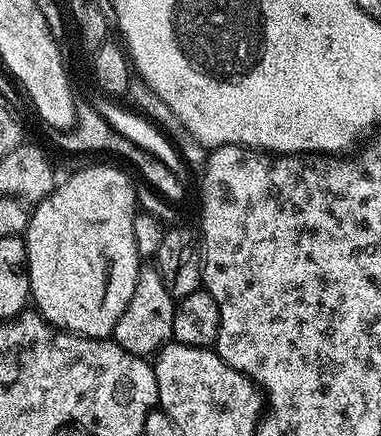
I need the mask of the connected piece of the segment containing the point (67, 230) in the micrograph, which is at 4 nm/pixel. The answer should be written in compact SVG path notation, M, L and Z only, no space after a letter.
M83 167L64 183L62 180L34 207L25 232L30 302L34 310L52 327L70 335L83 335L87 339L112 338L121 313L125 313L125 305L129 305L129 297L133 297L141 270L137 241L133 241L133 221L137 214L133 179L115 167Z

